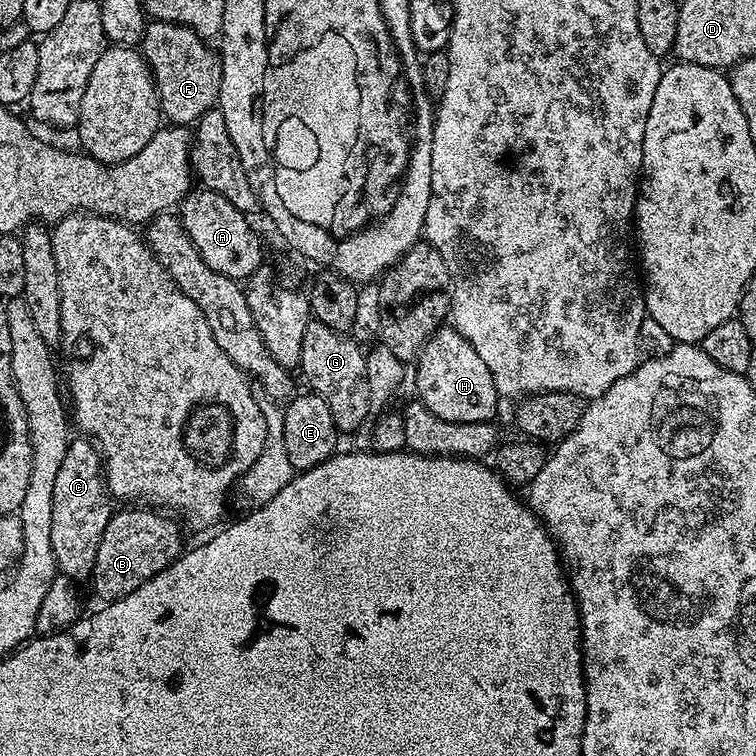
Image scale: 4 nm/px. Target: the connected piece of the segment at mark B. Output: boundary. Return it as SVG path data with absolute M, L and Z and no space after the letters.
M148 506L121 508L124 508L121 512L120 509L113 511L102 534L102 542L98 542L98 558L94 558L90 585L100 602L121 600L126 594L134 594L138 586L150 582L162 569L179 560L185 547L180 528L171 520L171 515L163 516L160 513L163 511Z

